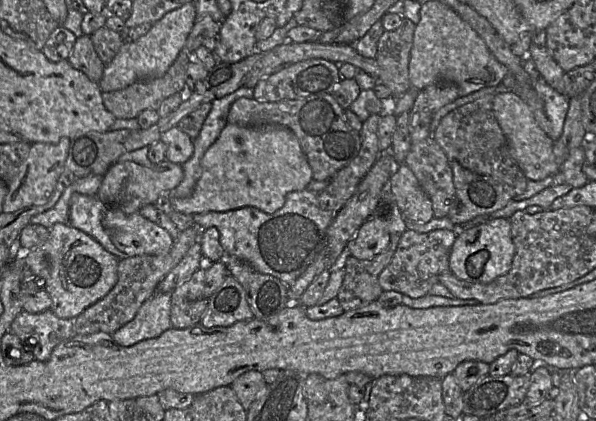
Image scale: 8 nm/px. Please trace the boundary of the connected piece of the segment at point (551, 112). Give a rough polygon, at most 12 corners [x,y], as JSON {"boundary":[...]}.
{"boundary":[[542,78],[533,87],[544,102],[555,142],[563,132],[569,99]]}

